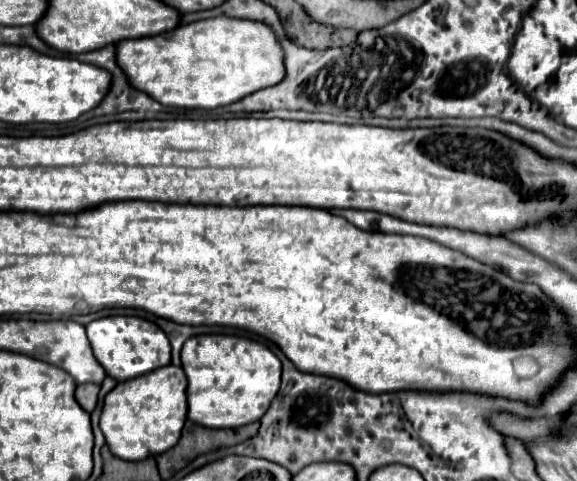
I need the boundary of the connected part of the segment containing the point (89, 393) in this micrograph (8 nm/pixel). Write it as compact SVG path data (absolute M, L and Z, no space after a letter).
M82 383L76 387L76 401L80 403L80 407L84 407L84 411L90 413L96 407L98 391L100 391L100 385L96 383Z

